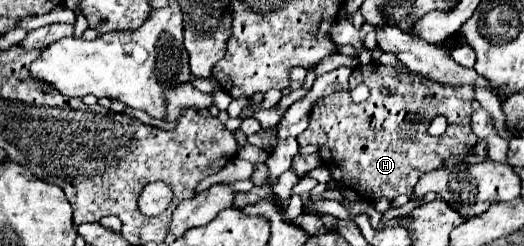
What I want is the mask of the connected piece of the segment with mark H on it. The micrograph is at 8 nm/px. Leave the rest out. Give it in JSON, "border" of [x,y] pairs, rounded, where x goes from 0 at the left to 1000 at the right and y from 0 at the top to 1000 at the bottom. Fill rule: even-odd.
{"border":[[[719,252],[674,276],[666,350],[689,333],[708,358],[708,390],[697,415],[674,423],[662,374],[620,390],[594,439],[586,528],[567,553],[571,593],[601,585],[616,667],[632,691],[635,732],[685,780],[689,805],[754,813],[761,789],[784,797],[796,732],[811,699],[842,683],[861,634],[895,634],[899,602],[910,585],[910,553],[899,528],[903,358],[895,341],[838,341],[792,301],[761,325],[750,268],[727,268]],[[731,350],[746,358],[742,390],[727,382]],[[834,463],[857,488],[853,537],[842,561],[815,545],[815,520]]]}

